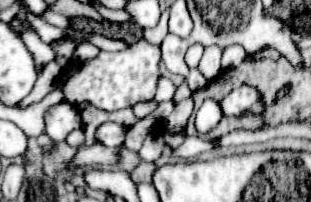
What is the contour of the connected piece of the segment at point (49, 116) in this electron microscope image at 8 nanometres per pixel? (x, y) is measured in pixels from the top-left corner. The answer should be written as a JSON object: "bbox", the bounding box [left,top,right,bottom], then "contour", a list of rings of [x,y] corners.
{"bbox":[45,104,81,142],"contour":[[[57,104],[45,112],[45,132],[54,142],[64,141],[73,130],[81,130],[81,116],[75,106]]]}

